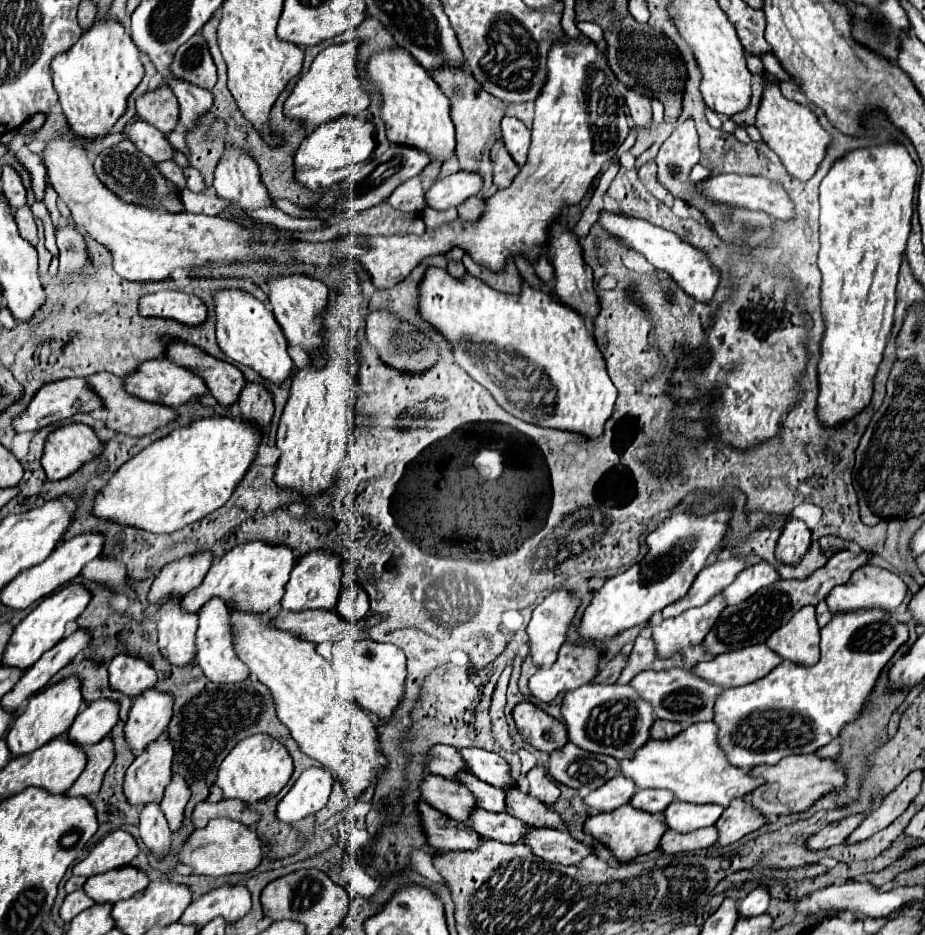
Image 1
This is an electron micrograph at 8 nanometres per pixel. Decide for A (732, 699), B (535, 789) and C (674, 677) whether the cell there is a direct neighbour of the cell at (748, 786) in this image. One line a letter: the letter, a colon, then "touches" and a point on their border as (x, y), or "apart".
A: touches (724, 750)
B: apart
C: touches (698, 722)

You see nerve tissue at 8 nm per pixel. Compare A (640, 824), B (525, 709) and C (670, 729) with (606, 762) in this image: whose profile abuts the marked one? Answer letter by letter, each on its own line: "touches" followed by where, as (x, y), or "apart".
A: apart
B: touches (559, 747)
C: apart

